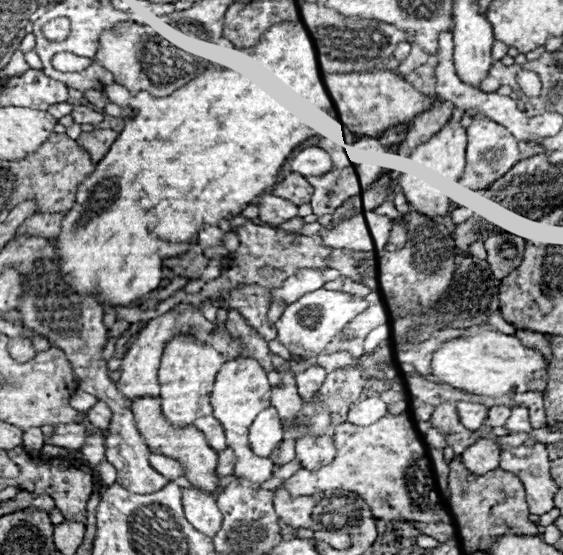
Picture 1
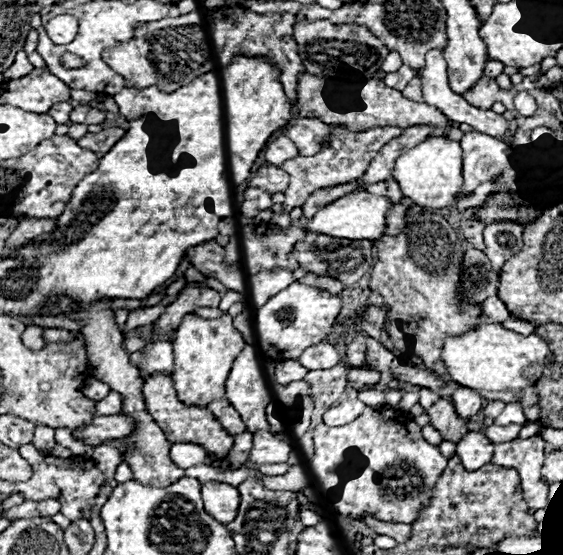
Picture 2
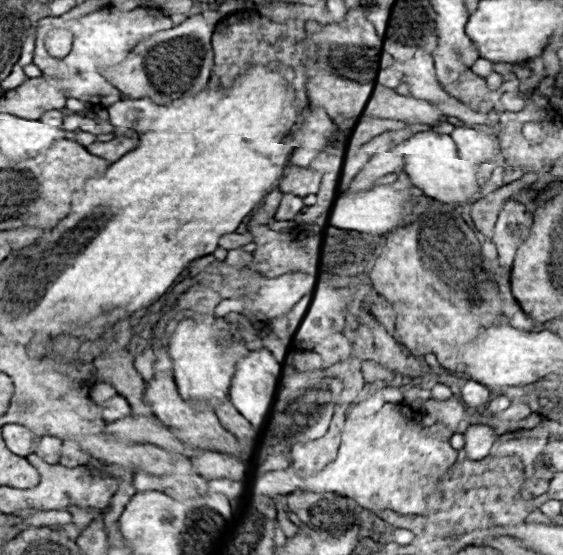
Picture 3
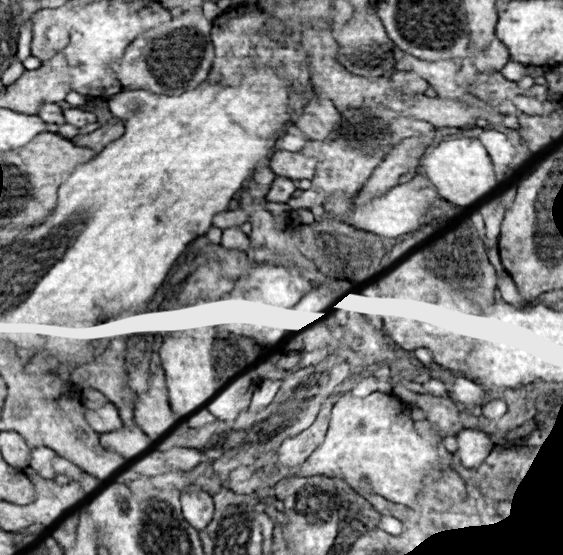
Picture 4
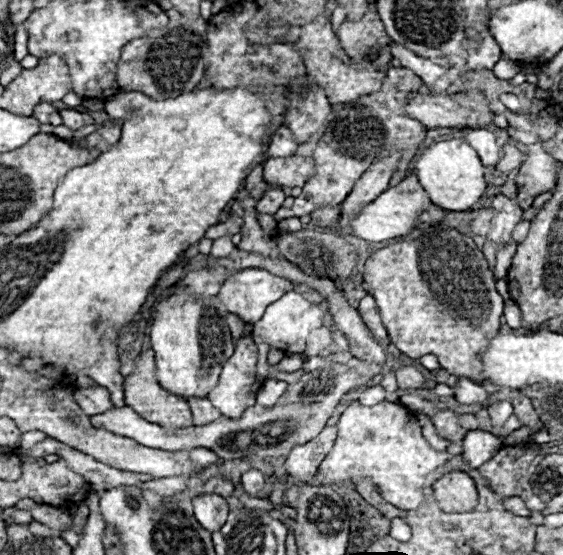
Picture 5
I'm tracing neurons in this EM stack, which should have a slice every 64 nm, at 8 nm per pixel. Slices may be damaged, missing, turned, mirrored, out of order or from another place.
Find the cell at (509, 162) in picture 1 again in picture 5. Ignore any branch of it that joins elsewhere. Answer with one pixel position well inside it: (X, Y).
(483, 141)

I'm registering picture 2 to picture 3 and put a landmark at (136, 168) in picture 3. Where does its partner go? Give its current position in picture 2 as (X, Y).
(128, 156)

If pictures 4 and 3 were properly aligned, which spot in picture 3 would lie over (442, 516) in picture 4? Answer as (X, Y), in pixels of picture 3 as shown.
(446, 513)

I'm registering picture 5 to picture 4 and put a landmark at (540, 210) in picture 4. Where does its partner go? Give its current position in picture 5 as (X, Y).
(552, 243)

